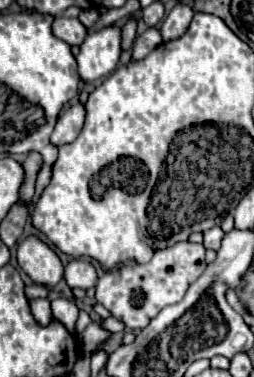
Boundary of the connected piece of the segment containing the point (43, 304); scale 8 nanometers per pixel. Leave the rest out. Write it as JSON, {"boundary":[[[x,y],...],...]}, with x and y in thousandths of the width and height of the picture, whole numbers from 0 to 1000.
{"boundary":[[[126,793],[118,798],[118,820],[134,846],[157,862],[189,862],[205,851],[205,830],[197,830],[197,798],[189,793]]]}

